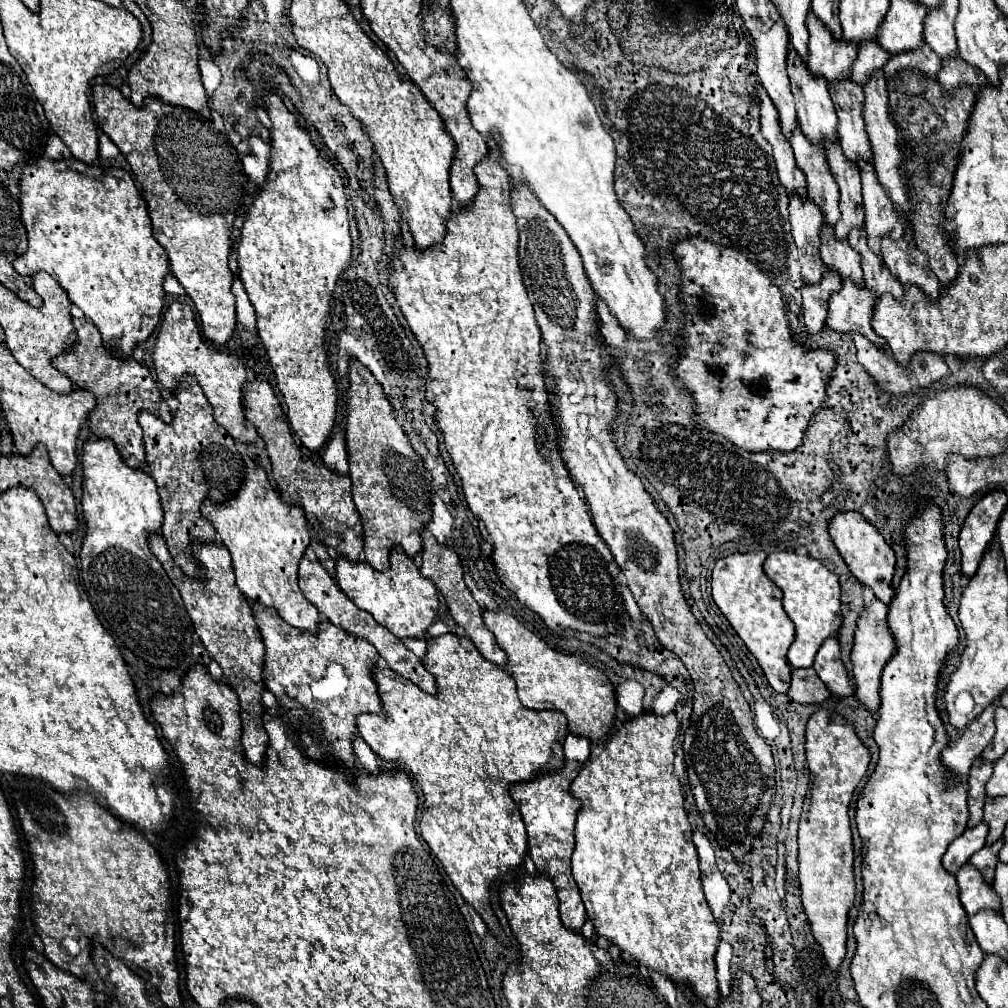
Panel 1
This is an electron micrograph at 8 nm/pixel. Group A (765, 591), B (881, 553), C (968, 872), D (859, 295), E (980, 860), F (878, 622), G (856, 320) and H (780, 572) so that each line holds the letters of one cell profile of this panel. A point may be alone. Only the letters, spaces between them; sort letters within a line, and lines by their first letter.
A
B
C
D G
E
F
H

